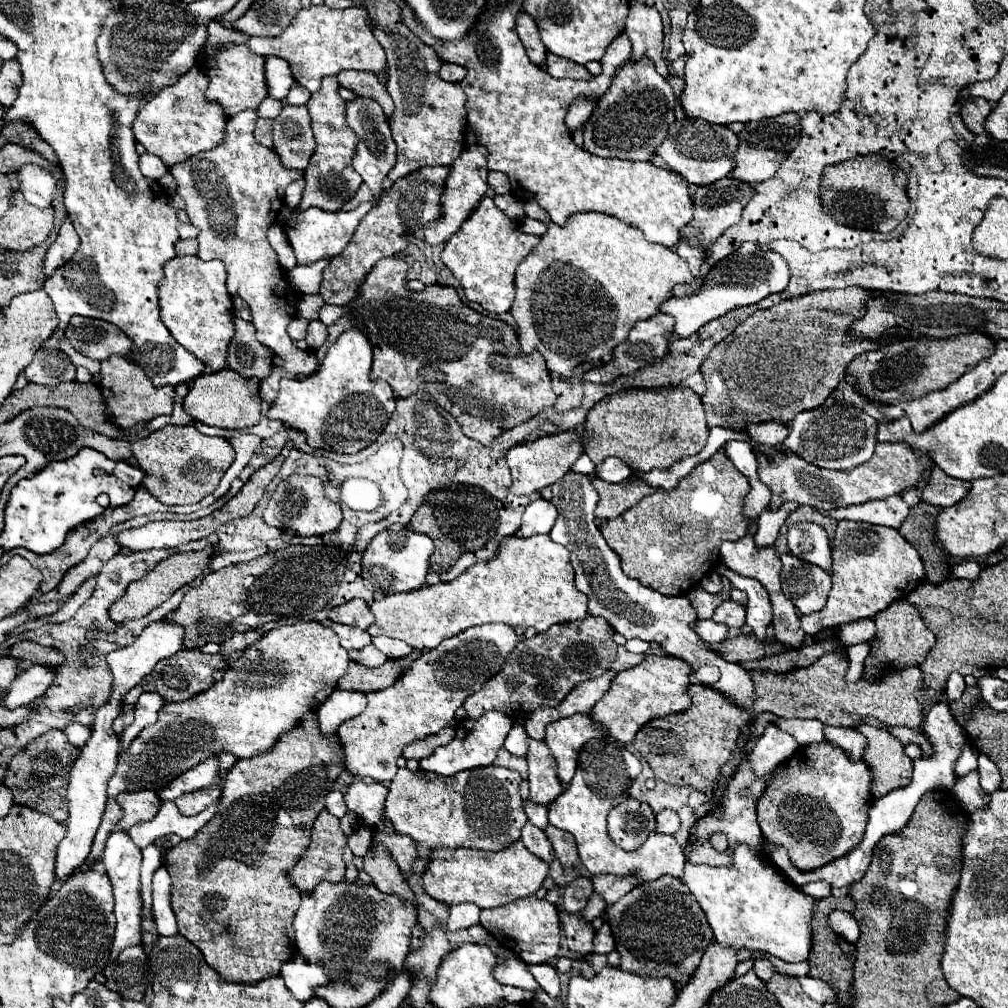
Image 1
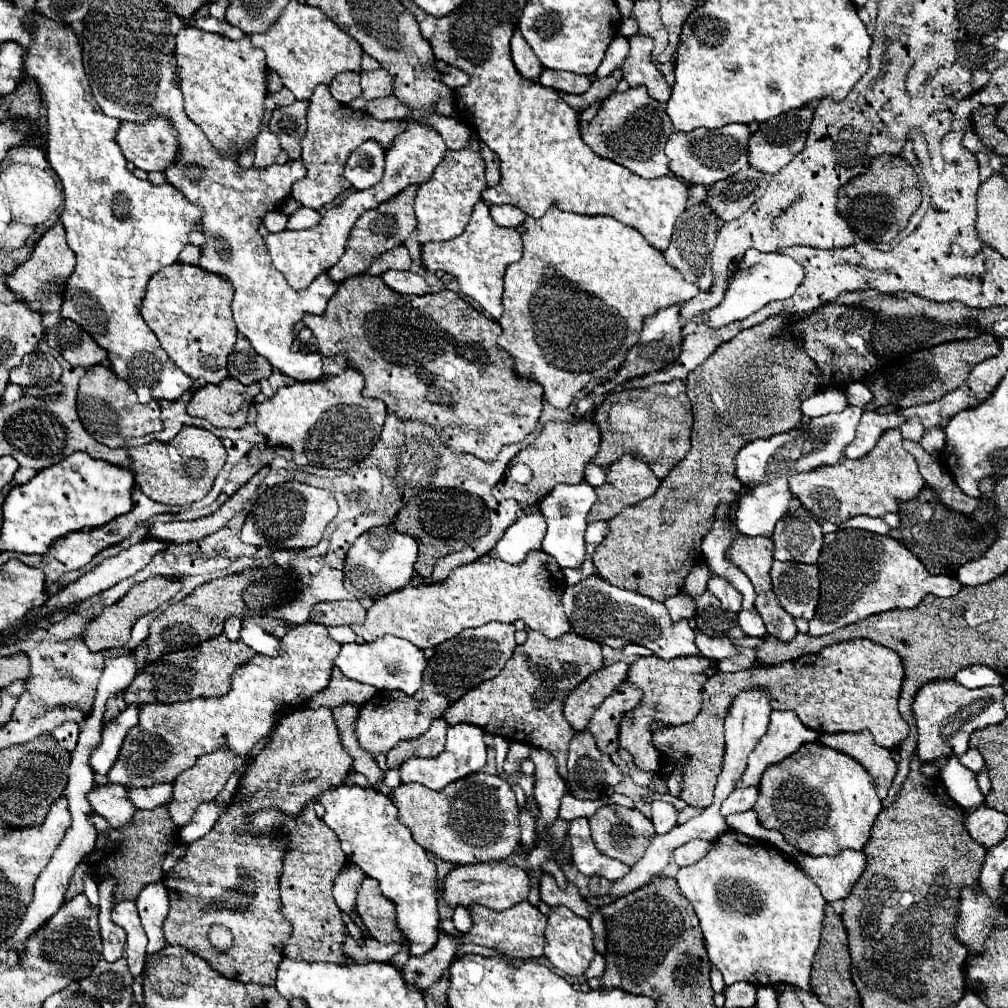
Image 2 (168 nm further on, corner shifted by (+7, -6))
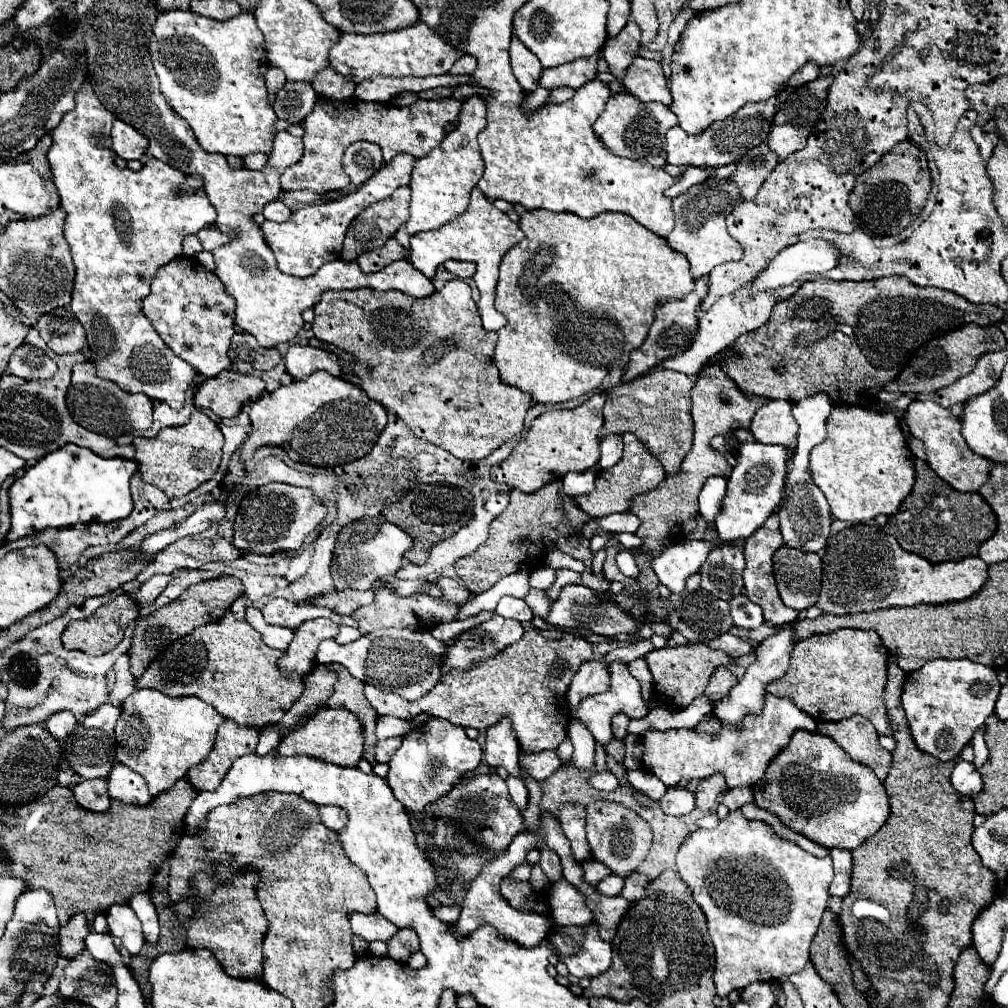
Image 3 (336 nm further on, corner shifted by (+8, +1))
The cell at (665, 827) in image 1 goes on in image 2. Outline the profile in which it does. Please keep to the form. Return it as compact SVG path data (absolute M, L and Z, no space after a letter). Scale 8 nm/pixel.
M655 799L655 801L651 801L651 807L653 807L653 817L651 817L651 821L653 821L655 831L657 831L659 835L671 831L671 829L677 825L677 809L675 809L673 805Z

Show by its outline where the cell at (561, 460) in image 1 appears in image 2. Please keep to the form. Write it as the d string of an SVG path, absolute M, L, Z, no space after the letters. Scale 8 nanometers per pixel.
M581 419L581 421L573 421L573 423L547 423L541 429L539 437L511 459L511 465L525 463L533 471L533 479L527 485L521 485L521 483L513 481L513 477L509 473L505 473L503 479L493 489L493 497L495 499L515 499L523 507L531 507L531 505L539 503L539 499L543 499L543 495L547 495L547 491L551 491L551 487L555 487L555 483L579 483L583 479L585 465L591 461L591 457L599 449L599 441L601 441L599 427L591 419Z

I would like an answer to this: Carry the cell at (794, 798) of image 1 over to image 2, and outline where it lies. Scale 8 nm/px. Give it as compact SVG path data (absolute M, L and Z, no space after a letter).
M819 741L801 745L793 755L783 759L781 763L771 765L759 783L759 799L755 803L755 811L759 815L759 823L765 829L779 831L787 843L797 847L801 853L811 857L821 855L839 855L843 849L861 849L869 837L871 827L881 811L881 801L875 793L875 783L871 775L851 757L839 753Z

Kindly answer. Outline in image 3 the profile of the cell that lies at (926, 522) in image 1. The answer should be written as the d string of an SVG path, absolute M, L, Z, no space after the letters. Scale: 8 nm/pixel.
M918 458L916 484L900 504L898 512L888 518L884 532L894 536L904 550L914 552L932 564L940 564L946 560L976 556L980 544L996 532L996 526L998 520L994 510L988 508L978 492L956 492L924 460Z

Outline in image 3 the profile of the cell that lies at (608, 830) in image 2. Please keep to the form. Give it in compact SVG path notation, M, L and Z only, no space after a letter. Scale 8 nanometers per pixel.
M592 802L586 806L586 838L592 858L604 864L612 874L626 878L648 856L652 846L652 830L636 812L616 802Z

